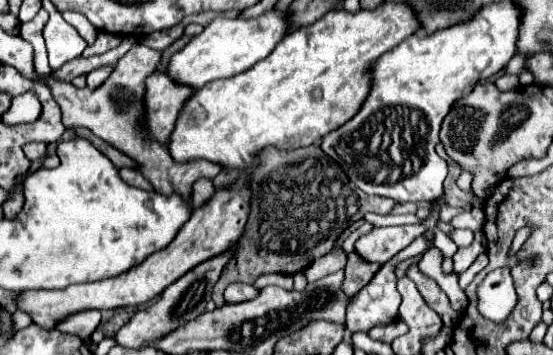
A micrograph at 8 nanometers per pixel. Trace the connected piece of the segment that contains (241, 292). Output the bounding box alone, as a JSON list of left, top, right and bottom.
[224,282,258,304]

